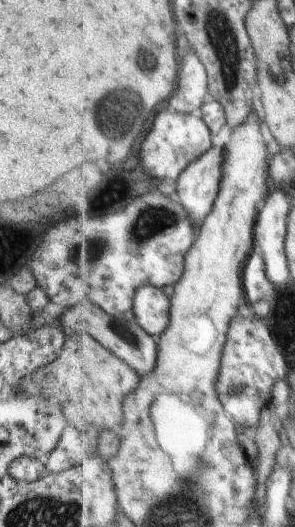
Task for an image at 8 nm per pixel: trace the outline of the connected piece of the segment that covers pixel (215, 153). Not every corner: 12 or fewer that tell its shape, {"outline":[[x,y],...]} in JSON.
{"outline":[[226,145],[213,146],[177,179],[200,229],[220,195]]}

